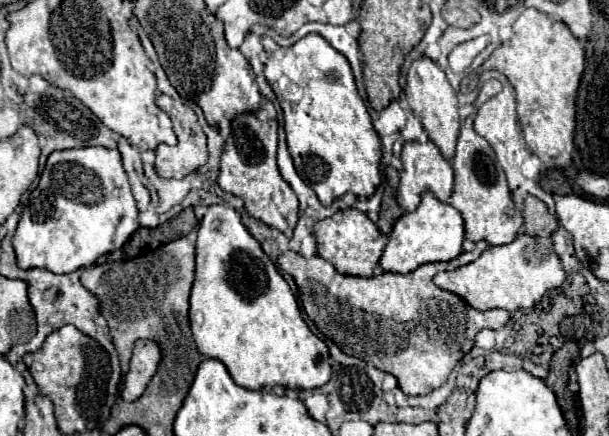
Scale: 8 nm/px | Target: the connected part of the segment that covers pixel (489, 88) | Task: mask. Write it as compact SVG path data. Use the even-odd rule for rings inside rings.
M488 80L488 82L484 82L484 86L482 86L482 90L480 90L480 94L478 94L476 102L474 102L474 110L478 110L488 98L492 98L494 94L498 94L500 88L502 88L502 84L500 84L498 80Z

